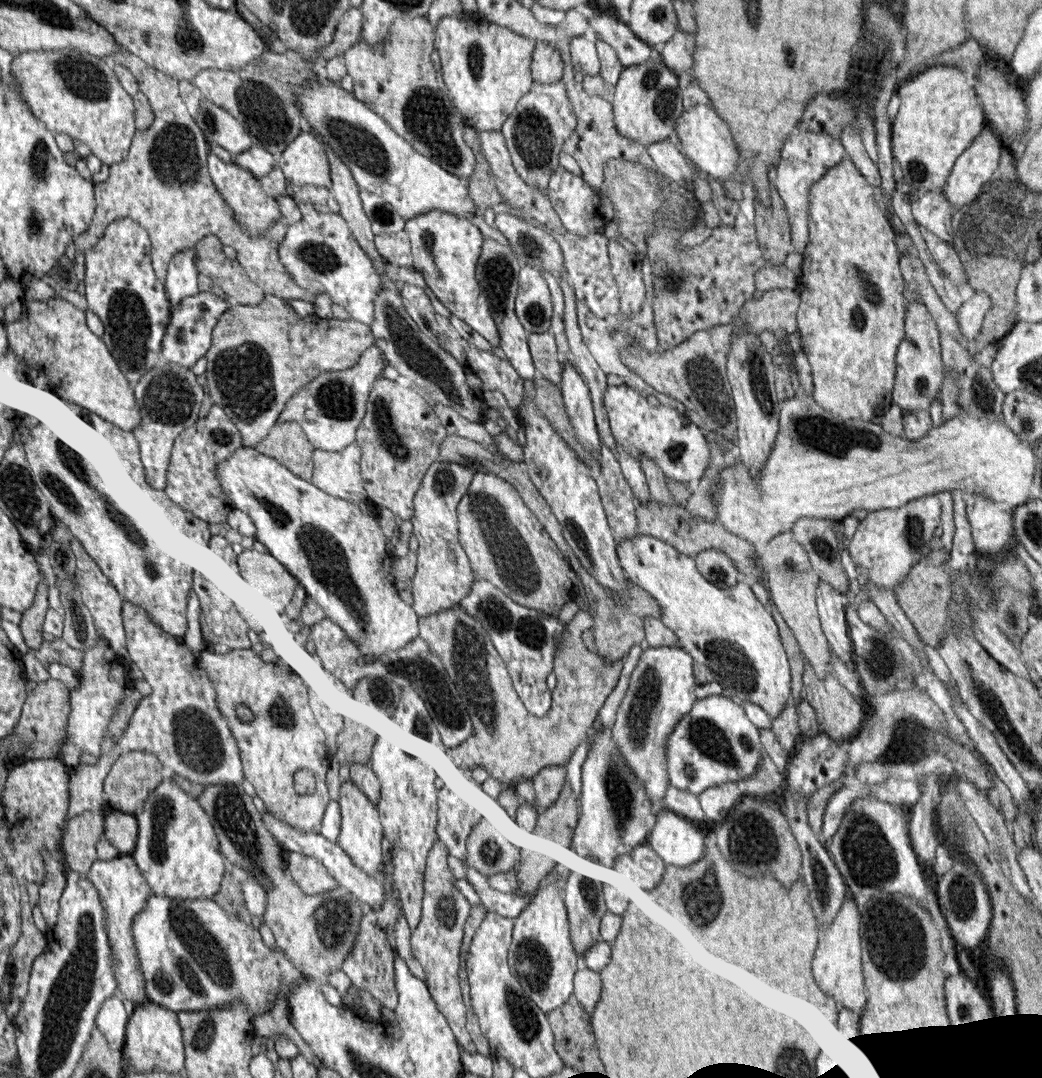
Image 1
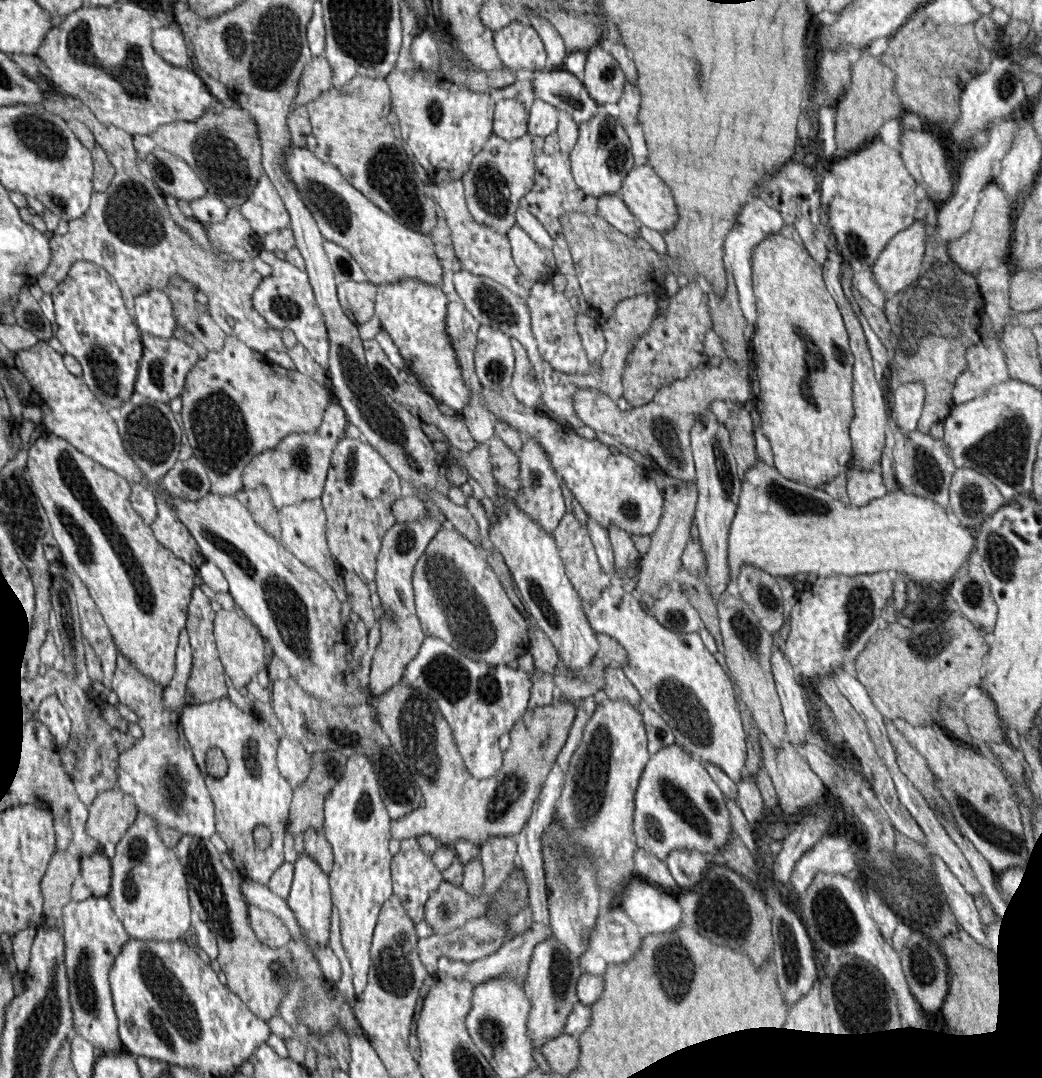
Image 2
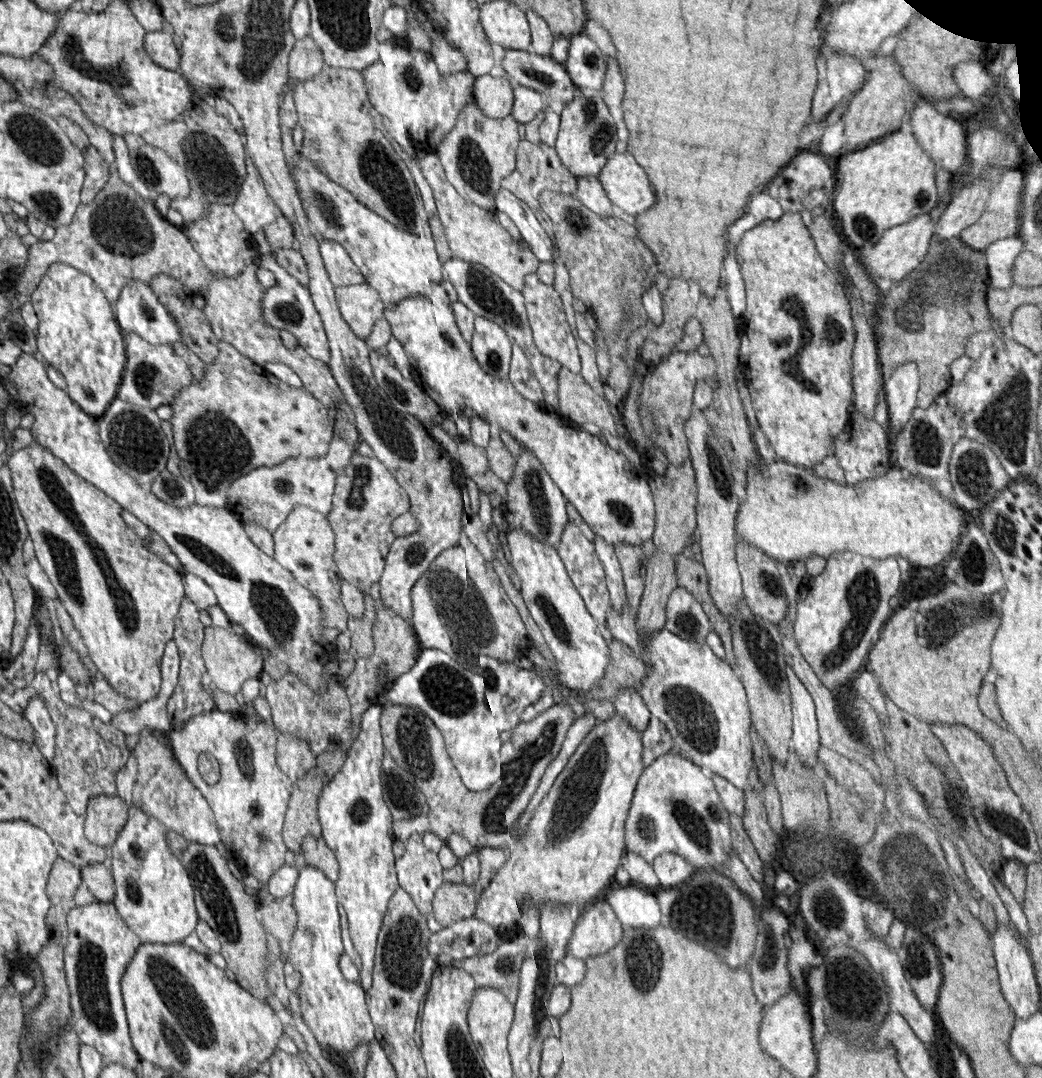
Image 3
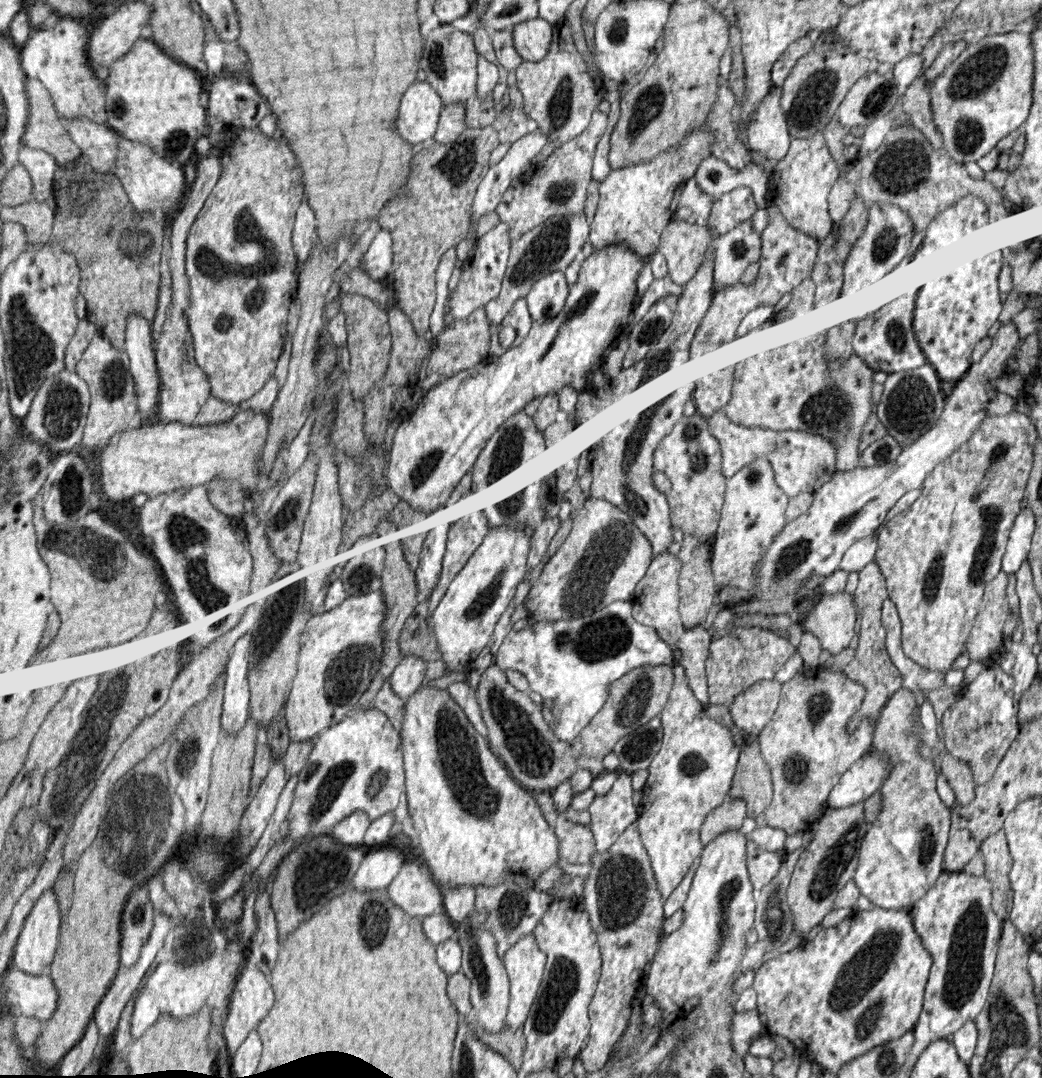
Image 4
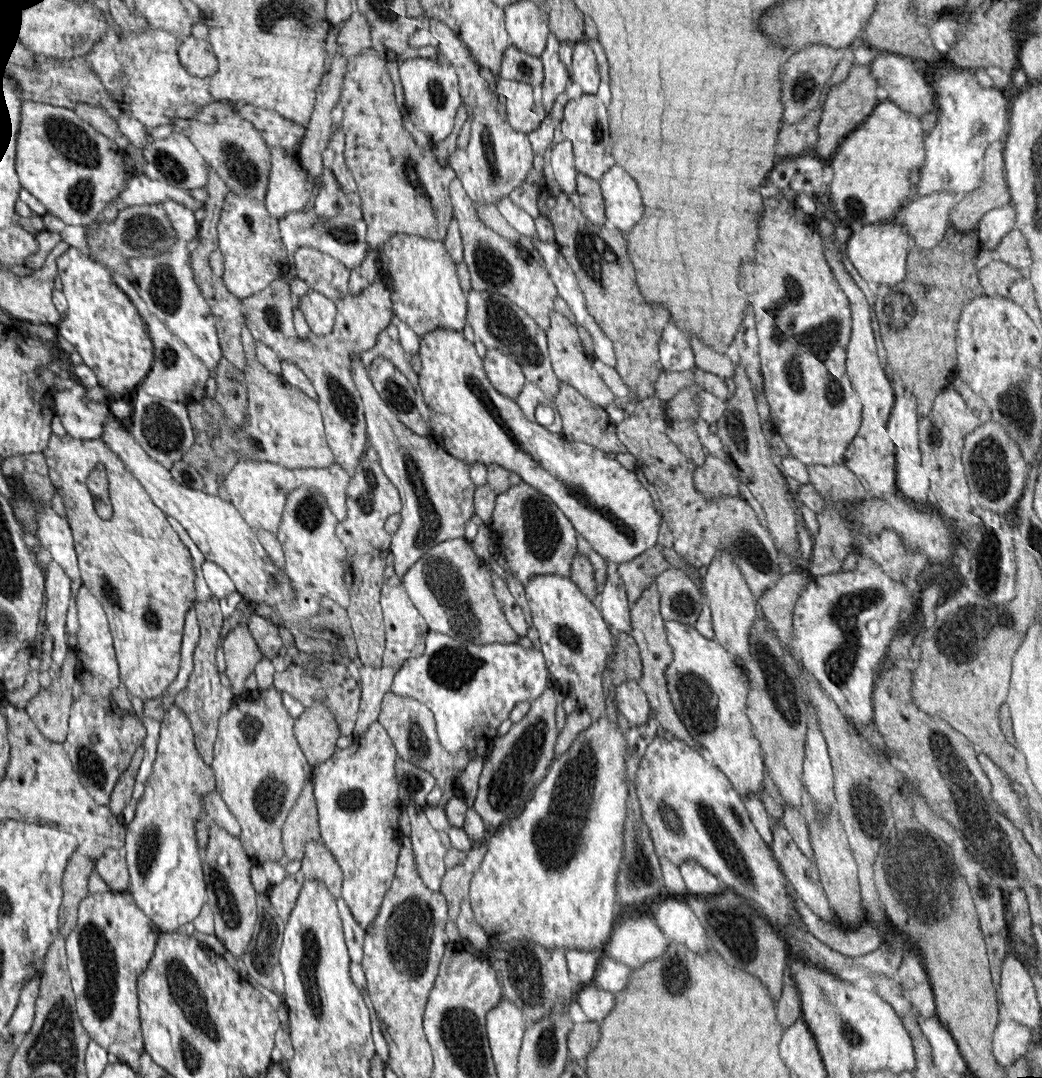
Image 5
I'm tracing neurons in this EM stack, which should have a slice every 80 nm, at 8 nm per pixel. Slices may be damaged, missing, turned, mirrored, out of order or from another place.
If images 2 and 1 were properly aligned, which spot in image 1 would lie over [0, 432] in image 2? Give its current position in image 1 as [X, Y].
[1, 415]

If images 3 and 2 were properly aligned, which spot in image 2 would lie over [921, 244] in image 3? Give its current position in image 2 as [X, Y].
[907, 264]

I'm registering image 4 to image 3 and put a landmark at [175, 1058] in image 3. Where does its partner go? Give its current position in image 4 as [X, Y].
[874, 1025]

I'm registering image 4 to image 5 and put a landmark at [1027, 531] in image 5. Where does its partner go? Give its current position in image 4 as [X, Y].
[26, 467]

